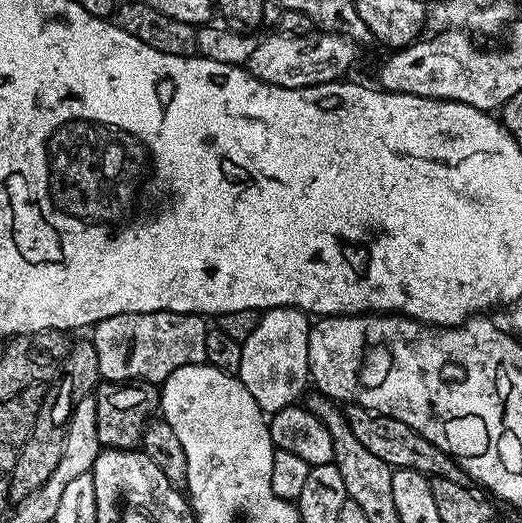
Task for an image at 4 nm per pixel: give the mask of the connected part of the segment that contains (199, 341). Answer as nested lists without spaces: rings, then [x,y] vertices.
[[[157,311],[120,313],[94,324],[92,342],[96,349],[98,373],[114,385],[141,381],[161,385],[176,369],[206,363],[207,320],[200,315]]]

